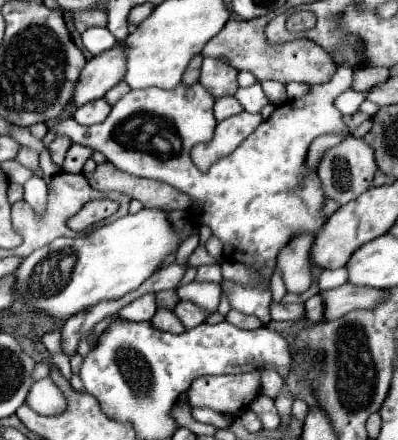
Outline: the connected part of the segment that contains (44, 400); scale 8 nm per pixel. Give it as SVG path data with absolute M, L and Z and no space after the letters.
M49 377L39 379L27 395L27 405L39 415L59 415L65 409L65 403L67 401L63 393L57 389L57 385L53 385Z

